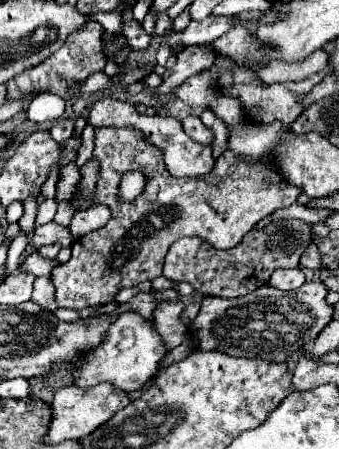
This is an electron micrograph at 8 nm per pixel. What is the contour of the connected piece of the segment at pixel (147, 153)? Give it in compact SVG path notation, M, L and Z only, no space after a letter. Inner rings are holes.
M95 128L93 156L99 158L95 195L91 200L82 197L81 186L77 184L71 204L74 207L78 207L78 201L85 201L82 207L107 204L111 208L111 220L95 232L75 240L71 258L51 270L59 308L83 310L103 306L113 302L121 288L137 286L143 280L155 280L163 274L167 250L179 238L197 236L215 248L233 248L261 218L291 206L301 194L301 188L285 184L273 166L265 166L265 162L249 164L237 160L231 152L223 152L215 168L201 178L173 178L165 170L161 150L145 142L145 136L133 128ZM127 170L143 170L149 176L149 184L133 202L119 202L117 186L121 174Z

